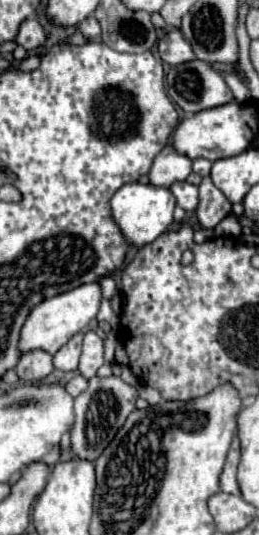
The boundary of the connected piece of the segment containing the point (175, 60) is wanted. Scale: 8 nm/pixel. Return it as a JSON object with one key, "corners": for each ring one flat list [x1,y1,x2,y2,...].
{"corners":[[170,30,160,40,158,42,158,52,160,52,160,58,170,66,190,62,190,60,196,58,194,52,192,52,192,46,188,44,188,40,184,40,184,34,180,30]]}

